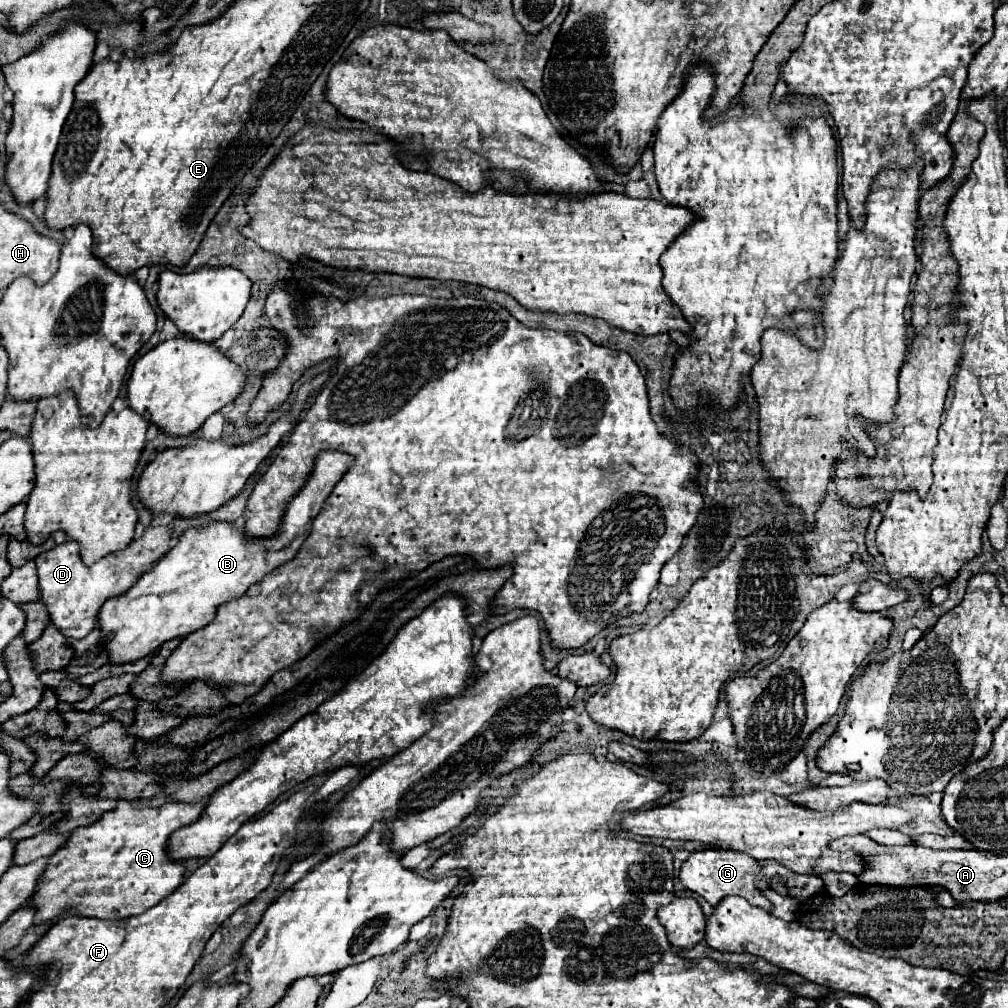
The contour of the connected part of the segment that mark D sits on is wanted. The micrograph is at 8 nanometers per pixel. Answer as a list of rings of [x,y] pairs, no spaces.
[[[148,525],[140,539],[134,539],[126,549],[110,553],[96,561],[94,565],[86,565],[80,559],[80,543],[66,541],[56,545],[50,551],[44,551],[36,557],[36,569],[40,579],[40,599],[44,601],[50,621],[66,635],[82,639],[94,627],[98,619],[98,611],[106,599],[124,593],[132,583],[144,573],[152,563],[170,549],[172,545],[172,527],[170,525]]]

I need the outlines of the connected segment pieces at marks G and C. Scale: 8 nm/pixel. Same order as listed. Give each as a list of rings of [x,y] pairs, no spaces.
[[[706,849],[706,851],[692,853],[684,861],[678,879],[686,885],[688,891],[698,893],[712,907],[716,907],[720,903],[720,899],[724,899],[728,895],[740,895],[740,897],[746,897],[752,905],[762,907],[766,911],[772,911],[772,903],[766,899],[766,895],[754,883],[756,877],[760,875],[760,869],[762,869],[760,863],[748,855],[740,855],[740,853],[732,853],[732,851],[720,851],[720,849]]]
[[[204,797],[196,803],[176,803],[170,801],[164,807],[150,807],[148,799],[134,801],[118,801],[116,809],[106,811],[102,819],[78,827],[70,833],[66,845],[56,851],[48,863],[48,871],[44,871],[44,879],[40,879],[40,887],[36,887],[36,907],[40,907],[40,919],[54,919],[60,915],[88,915],[98,919],[124,919],[138,913],[148,911],[152,905],[160,903],[168,895],[172,895],[184,881],[186,861],[172,859],[168,851],[170,835],[186,825],[192,825],[200,819],[210,797]]]

